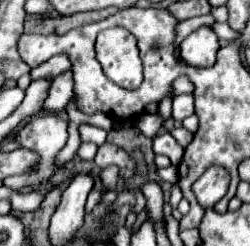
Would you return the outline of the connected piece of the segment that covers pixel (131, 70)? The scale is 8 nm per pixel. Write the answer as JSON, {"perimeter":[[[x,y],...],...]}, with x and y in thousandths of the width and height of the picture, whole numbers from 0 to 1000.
{"perimeter":[[[496,114],[408,122],[380,171],[392,244],[424,309],[488,358],[536,366],[568,341],[568,252],[544,163]]]}

